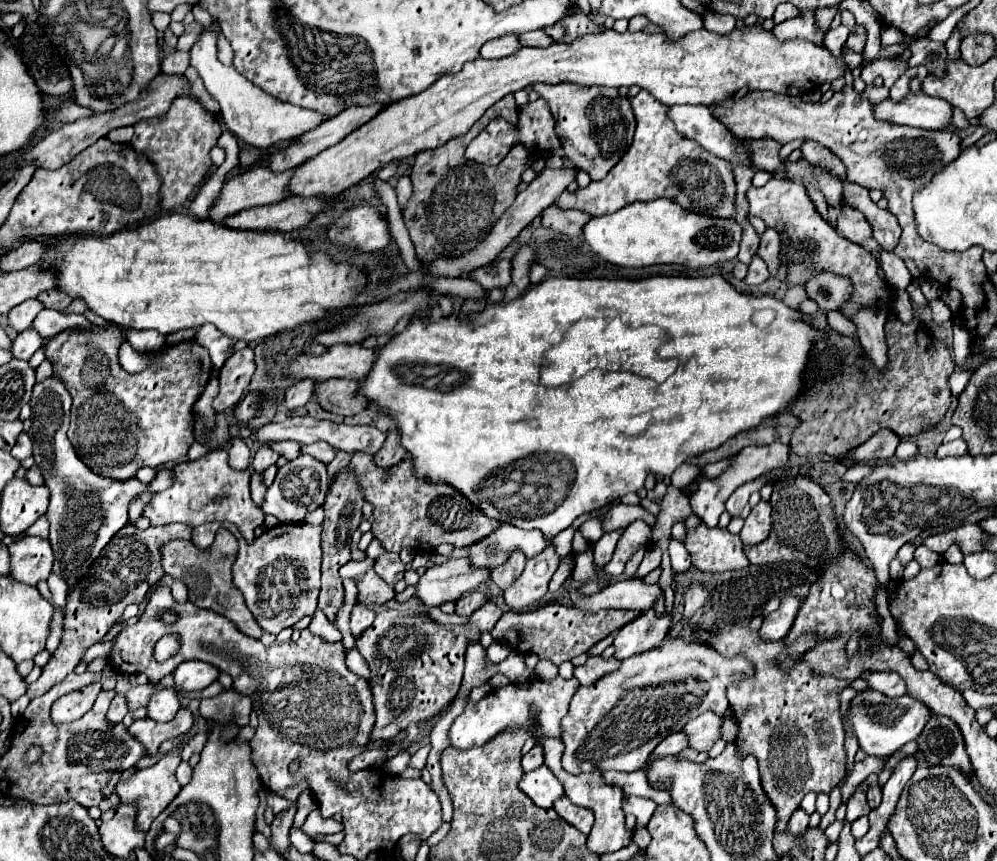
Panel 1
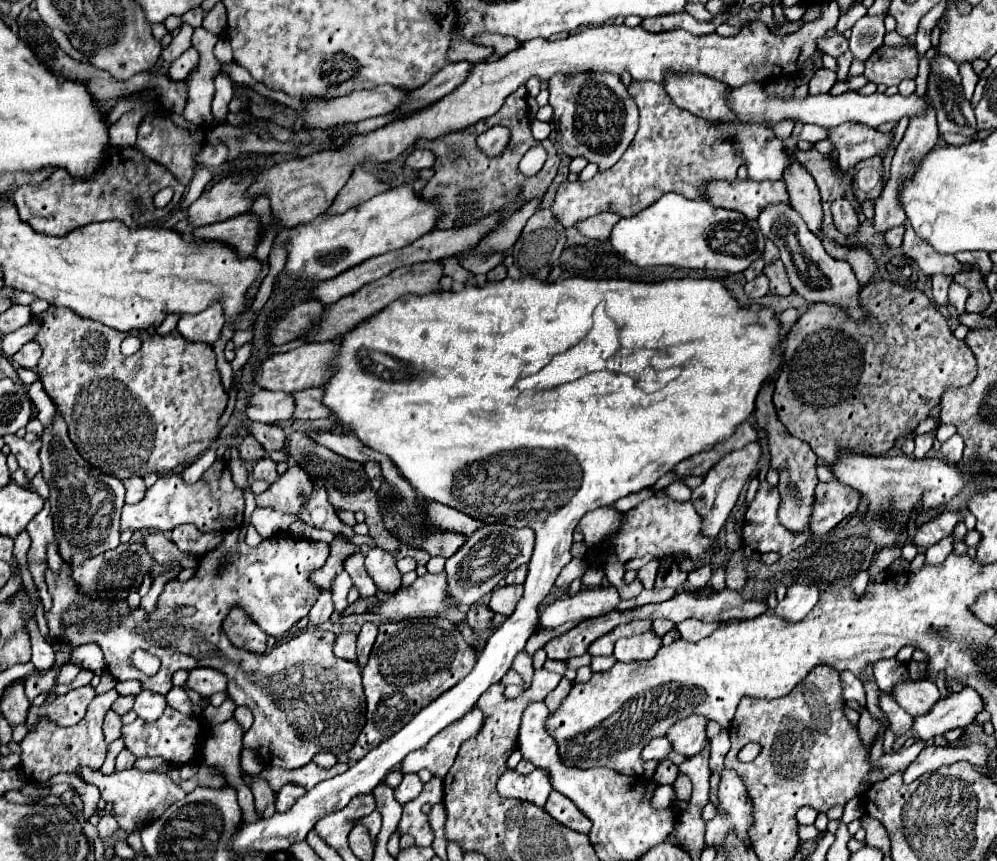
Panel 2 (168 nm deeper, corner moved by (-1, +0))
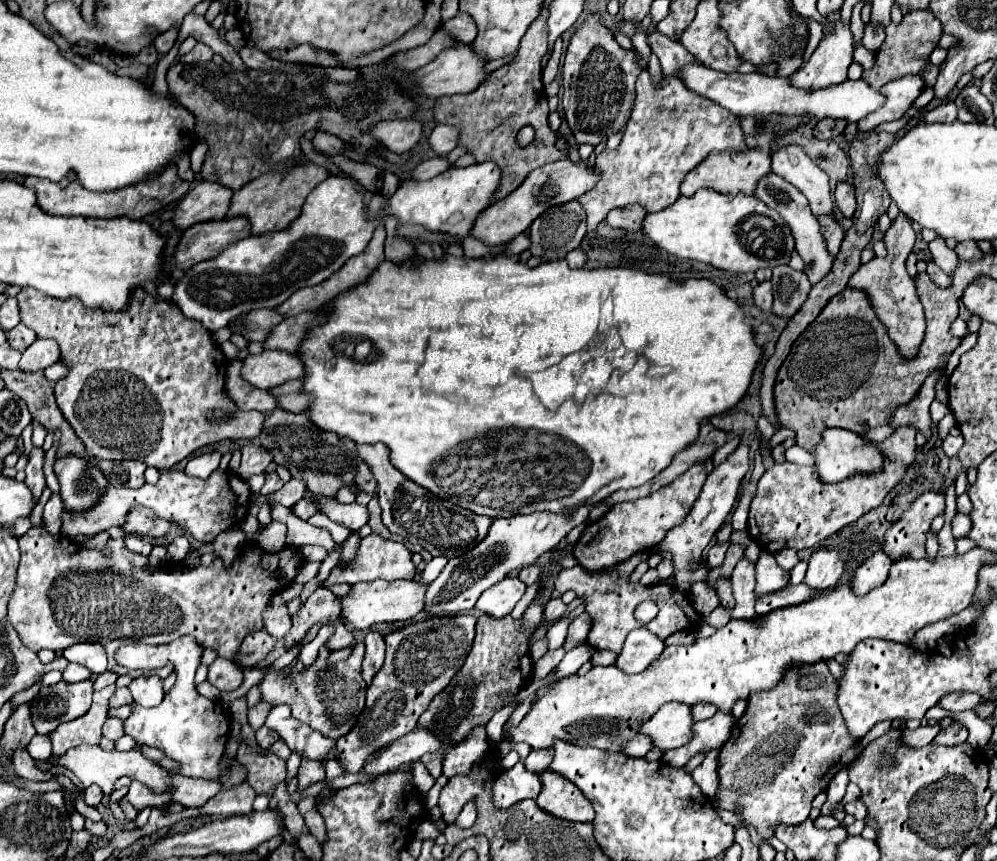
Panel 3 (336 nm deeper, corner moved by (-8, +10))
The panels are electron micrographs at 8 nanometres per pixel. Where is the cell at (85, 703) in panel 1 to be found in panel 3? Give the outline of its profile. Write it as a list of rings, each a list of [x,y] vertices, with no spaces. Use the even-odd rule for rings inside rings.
[[[83,680],[77,684],[59,682],[55,686],[41,686],[39,696],[31,702],[33,722],[37,734],[49,734],[59,724],[83,716],[91,706],[93,682]]]

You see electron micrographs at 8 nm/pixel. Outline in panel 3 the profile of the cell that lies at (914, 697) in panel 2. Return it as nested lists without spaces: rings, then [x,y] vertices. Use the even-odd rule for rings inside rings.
[[[949,692],[937,702],[937,706],[949,712],[963,712],[963,710],[973,710],[979,702],[981,696],[975,692]]]

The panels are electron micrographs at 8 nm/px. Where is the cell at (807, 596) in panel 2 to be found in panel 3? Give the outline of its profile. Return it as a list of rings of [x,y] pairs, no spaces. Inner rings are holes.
[[[817,550],[809,558],[803,584],[813,590],[833,588],[843,576],[843,560],[835,550]]]

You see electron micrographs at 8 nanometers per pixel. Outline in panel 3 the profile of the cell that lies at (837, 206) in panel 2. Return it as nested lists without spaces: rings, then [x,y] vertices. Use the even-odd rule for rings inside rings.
[[[839,182],[837,184],[835,200],[837,200],[837,206],[843,212],[843,216],[851,218],[855,208],[857,208],[857,202],[855,202],[855,194],[853,194],[853,190],[851,190],[851,186],[847,182]]]

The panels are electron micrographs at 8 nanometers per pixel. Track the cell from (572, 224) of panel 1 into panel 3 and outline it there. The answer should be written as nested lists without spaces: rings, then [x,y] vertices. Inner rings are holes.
[[[629,204],[623,208],[615,208],[607,214],[605,222],[611,228],[623,228],[623,230],[639,230],[641,228],[641,220],[647,214],[645,208],[641,208],[639,204]]]

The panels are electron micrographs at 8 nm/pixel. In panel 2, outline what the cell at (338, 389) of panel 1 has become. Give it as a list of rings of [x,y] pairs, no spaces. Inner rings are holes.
[[[306,388],[294,392],[294,418],[296,420],[314,420],[314,418],[328,418],[330,410],[322,404],[322,388]]]

